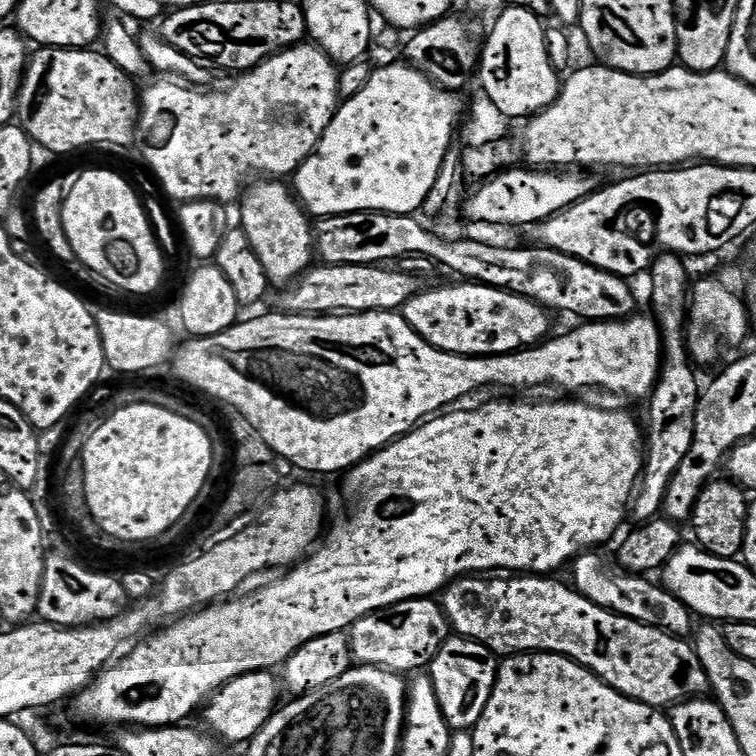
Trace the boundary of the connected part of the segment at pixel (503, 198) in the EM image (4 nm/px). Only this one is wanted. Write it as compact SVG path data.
M513 166L495 176L485 179L481 188L476 188L464 204L464 216L476 224L505 224L508 228L520 228L523 224L535 226L542 220L549 220L559 212L565 212L570 206L582 202L587 196L597 191L595 175L584 170L537 170L532 166Z

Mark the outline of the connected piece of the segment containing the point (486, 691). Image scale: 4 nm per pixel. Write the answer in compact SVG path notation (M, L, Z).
M453 635L442 646L442 650L438 650L430 665L430 675L438 694L438 706L442 706L442 714L453 733L467 732L476 727L476 723L482 718L482 710L486 710L486 702L490 702L497 671L497 653L477 640Z

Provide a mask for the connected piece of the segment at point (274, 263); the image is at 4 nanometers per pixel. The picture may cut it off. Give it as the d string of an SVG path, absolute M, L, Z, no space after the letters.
M264 178L259 182L261 184L254 185L252 189L249 187L239 201L238 224L244 229L246 238L250 238L250 246L254 246L254 254L258 254L258 262L262 262L269 281L273 285L288 286L313 267L314 224L296 199L293 189L284 185L287 183L276 178Z

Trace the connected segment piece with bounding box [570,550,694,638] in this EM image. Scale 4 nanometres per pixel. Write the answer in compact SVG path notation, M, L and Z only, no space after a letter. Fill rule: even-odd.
M596 550L581 552L575 560L571 561L572 576L576 591L580 592L587 600L610 610L619 616L625 616L631 620L642 622L646 626L661 628L669 632L671 636L688 638L693 635L694 621L693 612L687 608L676 595L668 591L659 583L651 584L651 579L640 574L629 574L619 567L607 564L600 557L601 553Z

